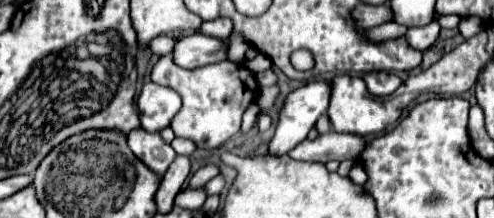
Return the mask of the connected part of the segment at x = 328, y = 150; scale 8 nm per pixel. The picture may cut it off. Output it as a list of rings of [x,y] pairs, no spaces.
[[[330,131],[326,135],[318,135],[312,141],[304,139],[288,155],[292,159],[320,161],[320,163],[326,163],[330,159],[336,159],[336,161],[352,159],[352,161],[356,161],[358,151],[362,151],[364,143],[366,141],[362,137],[358,137],[358,135],[344,135],[344,133]]]

